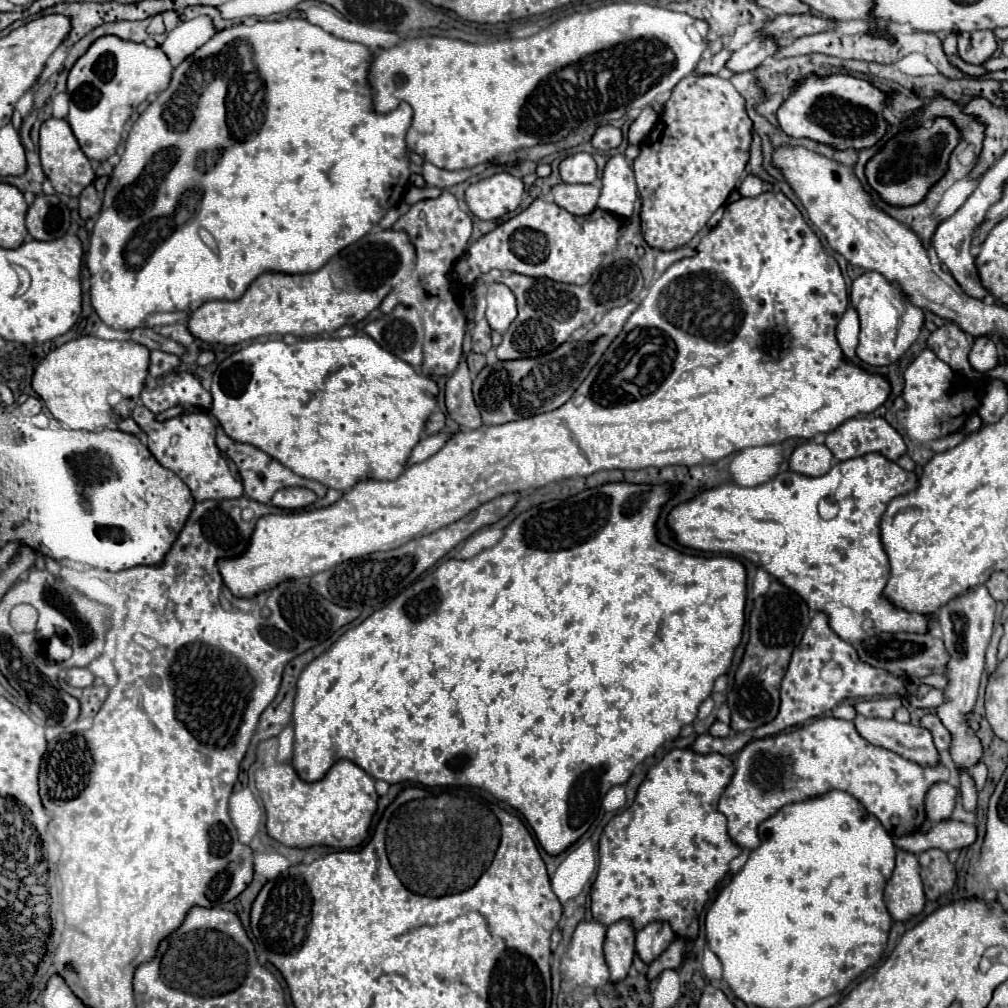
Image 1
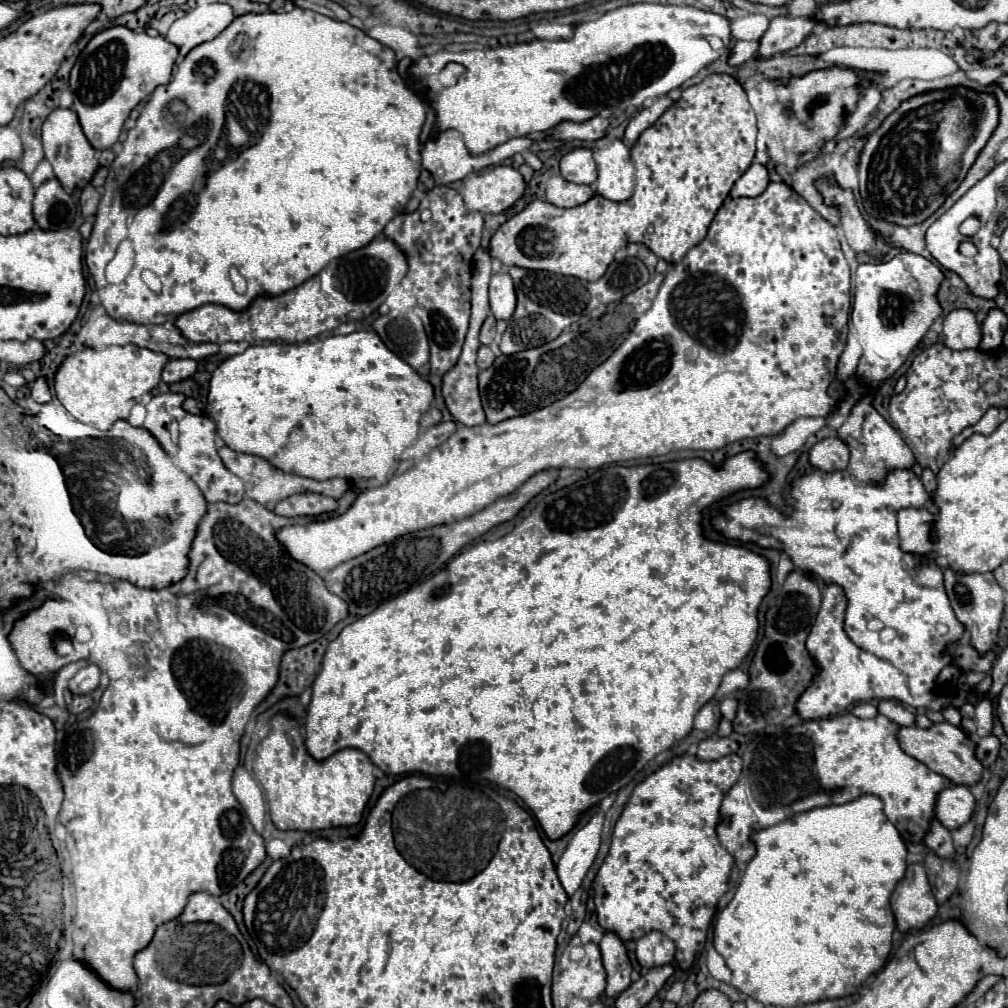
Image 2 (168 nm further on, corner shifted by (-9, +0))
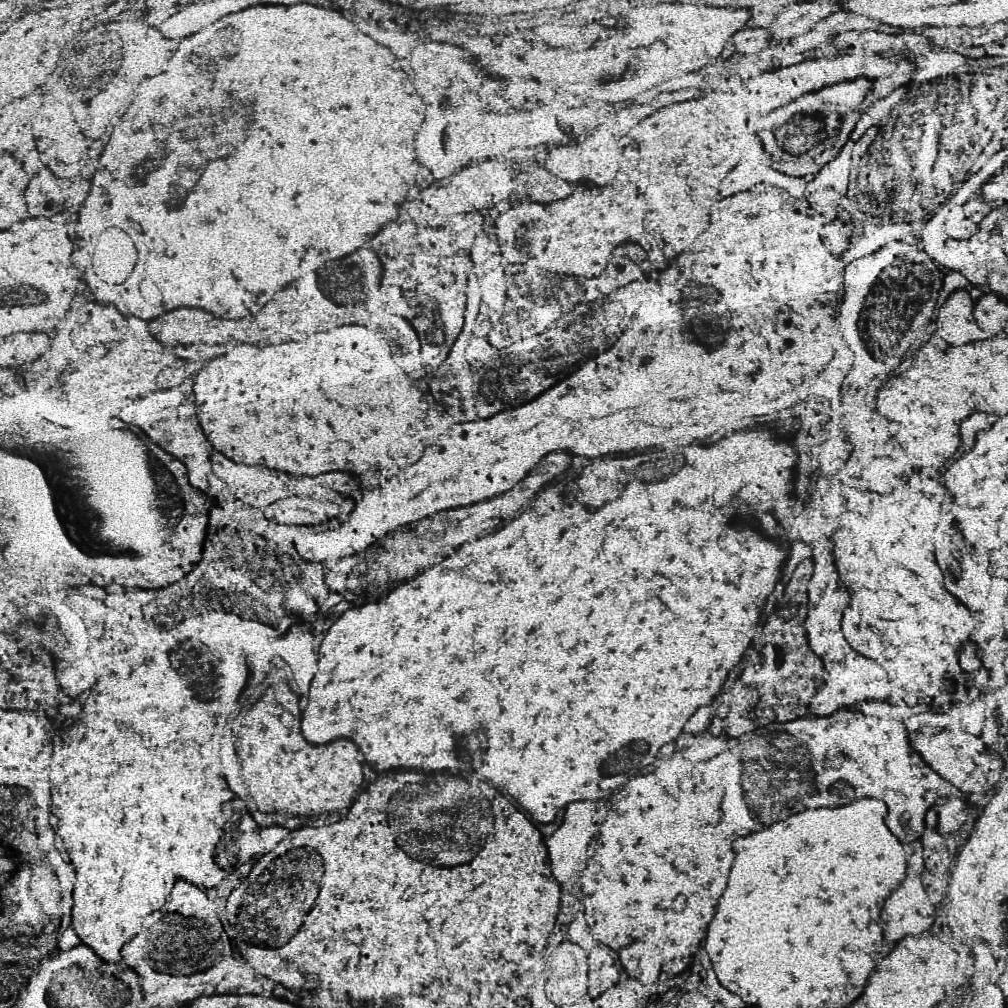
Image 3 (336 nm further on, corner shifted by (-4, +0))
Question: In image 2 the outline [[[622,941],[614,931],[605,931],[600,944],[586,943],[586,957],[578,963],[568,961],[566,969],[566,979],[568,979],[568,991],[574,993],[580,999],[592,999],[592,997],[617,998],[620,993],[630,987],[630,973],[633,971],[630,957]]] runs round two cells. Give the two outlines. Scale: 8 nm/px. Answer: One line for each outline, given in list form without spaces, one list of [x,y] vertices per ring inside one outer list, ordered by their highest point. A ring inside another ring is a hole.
[[[605,931],[600,941],[602,962],[607,973],[604,997],[617,998],[632,984],[630,973],[633,967],[624,942],[614,931]]]
[[[586,943],[586,957],[578,963],[568,961],[566,979],[568,991],[580,999],[604,997],[607,973],[602,962],[602,952],[596,943]]]

